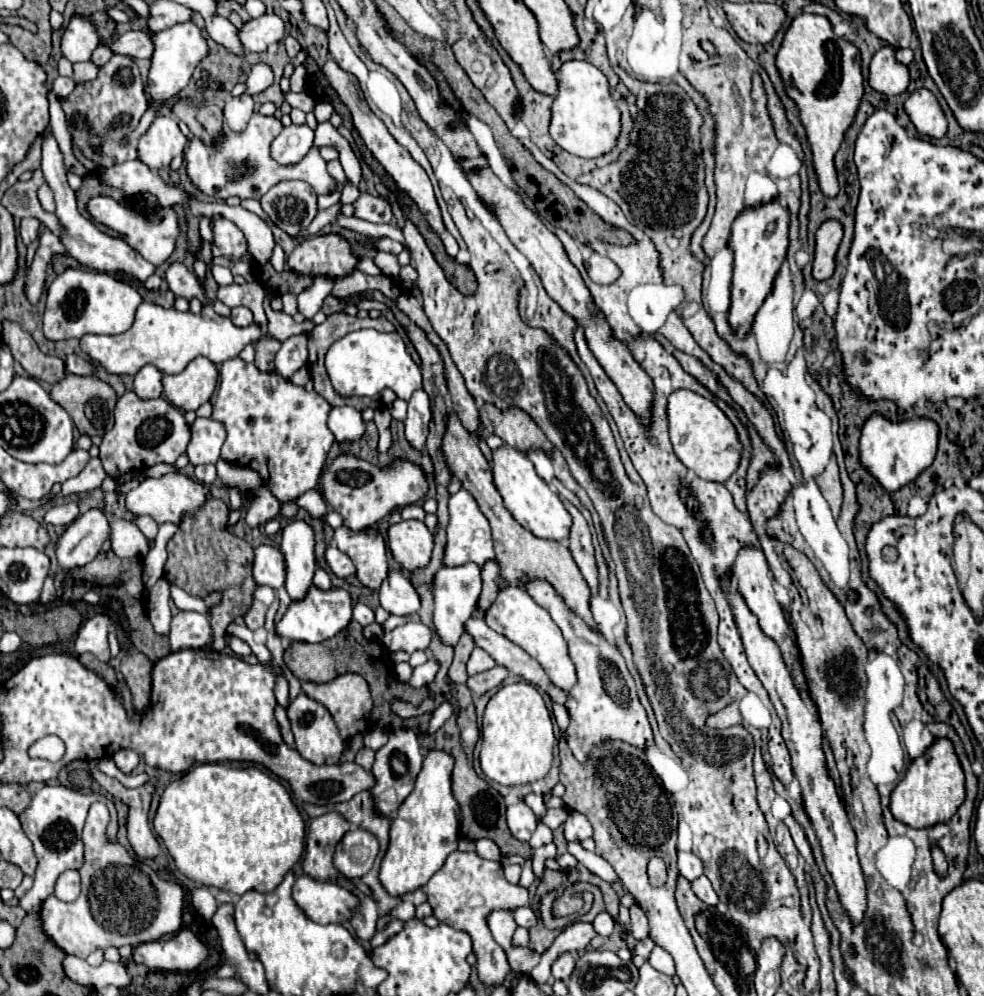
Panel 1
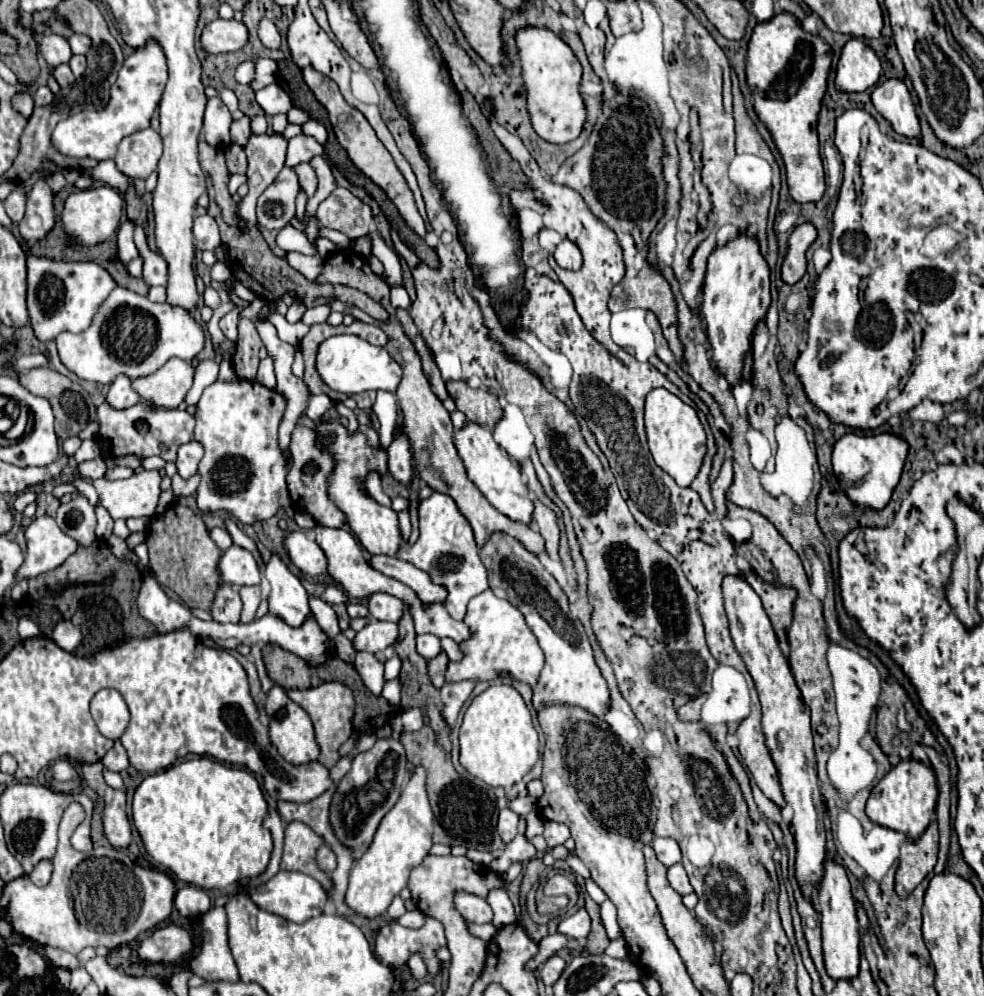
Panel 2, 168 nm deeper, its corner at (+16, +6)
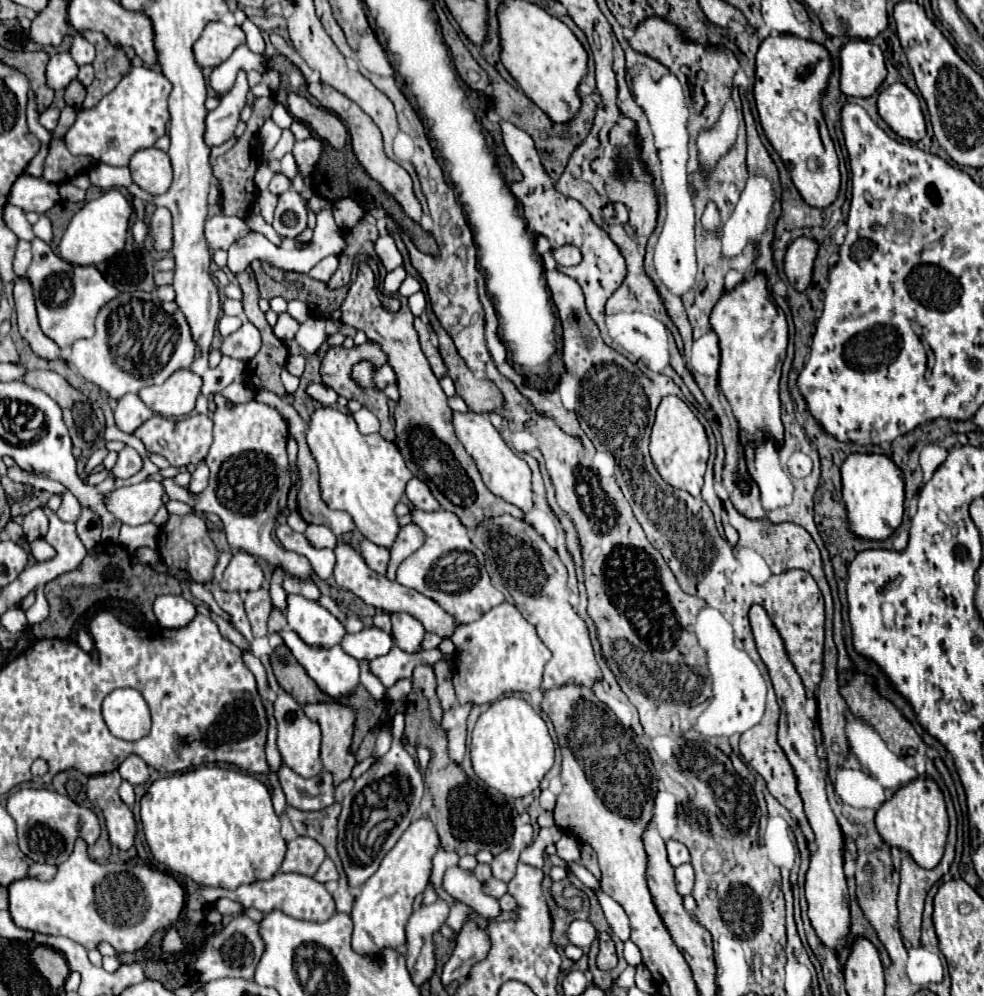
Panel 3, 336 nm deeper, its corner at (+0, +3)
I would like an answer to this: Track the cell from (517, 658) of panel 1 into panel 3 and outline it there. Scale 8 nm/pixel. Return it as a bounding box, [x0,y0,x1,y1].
[334,545,456,637]

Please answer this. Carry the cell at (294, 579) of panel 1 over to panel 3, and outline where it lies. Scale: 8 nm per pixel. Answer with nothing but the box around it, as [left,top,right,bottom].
[288,595,346,647]

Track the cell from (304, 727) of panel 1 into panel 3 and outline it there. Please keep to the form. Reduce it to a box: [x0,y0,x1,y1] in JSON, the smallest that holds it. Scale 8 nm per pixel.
[274,691,322,779]

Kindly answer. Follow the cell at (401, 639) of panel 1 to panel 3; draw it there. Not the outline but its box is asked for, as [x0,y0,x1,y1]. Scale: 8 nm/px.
[340,627,392,661]

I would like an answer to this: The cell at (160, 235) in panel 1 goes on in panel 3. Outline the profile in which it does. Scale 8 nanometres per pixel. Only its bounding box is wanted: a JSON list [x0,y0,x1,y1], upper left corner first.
[60,189,134,265]

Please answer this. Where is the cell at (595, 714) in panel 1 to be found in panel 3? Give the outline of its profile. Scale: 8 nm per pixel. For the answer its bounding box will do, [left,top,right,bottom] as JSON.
[470,515,602,691]

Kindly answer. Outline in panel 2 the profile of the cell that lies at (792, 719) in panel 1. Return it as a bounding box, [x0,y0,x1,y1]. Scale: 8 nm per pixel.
[816,856,858,980]

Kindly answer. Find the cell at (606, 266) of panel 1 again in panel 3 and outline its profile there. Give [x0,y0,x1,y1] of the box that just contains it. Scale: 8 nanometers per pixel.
[552,245,582,265]

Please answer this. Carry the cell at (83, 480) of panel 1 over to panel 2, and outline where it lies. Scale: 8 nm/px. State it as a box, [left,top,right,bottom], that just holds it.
[78,458,106,480]

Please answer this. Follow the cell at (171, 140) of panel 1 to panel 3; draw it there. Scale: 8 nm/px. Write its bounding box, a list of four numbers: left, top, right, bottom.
[130,149,172,195]

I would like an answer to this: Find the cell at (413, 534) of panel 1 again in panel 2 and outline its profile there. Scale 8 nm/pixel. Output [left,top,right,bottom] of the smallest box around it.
[316,422,402,556]

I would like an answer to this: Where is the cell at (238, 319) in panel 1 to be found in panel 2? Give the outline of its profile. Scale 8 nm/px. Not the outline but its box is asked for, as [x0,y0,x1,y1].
[220,308,240,340]

